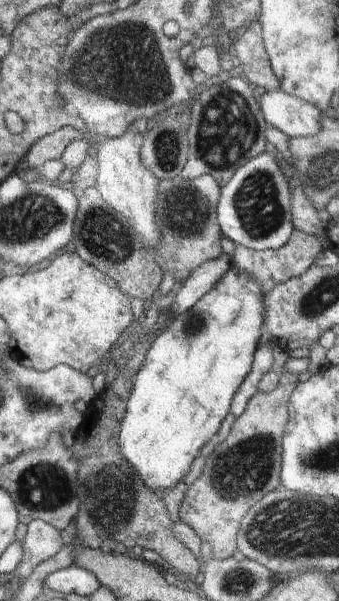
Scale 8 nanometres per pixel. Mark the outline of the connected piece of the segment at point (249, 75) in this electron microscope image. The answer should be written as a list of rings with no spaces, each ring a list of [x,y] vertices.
[[[259,19],[244,27],[234,49],[236,49],[234,54],[236,70],[249,84],[262,87],[266,91],[280,88],[278,79],[270,68],[269,57],[262,41]]]

